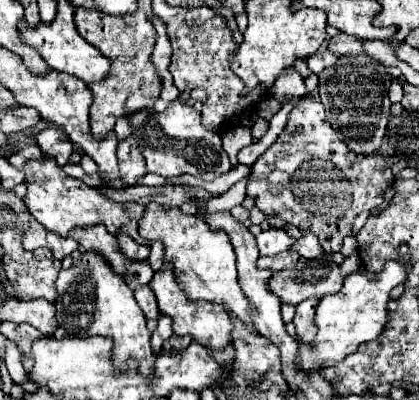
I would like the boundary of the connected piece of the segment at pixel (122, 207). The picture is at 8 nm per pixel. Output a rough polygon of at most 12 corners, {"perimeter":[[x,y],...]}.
{"perimeter":[[55,159],[25,165],[29,213],[61,237],[103,223],[137,243],[139,203],[113,203]]}

